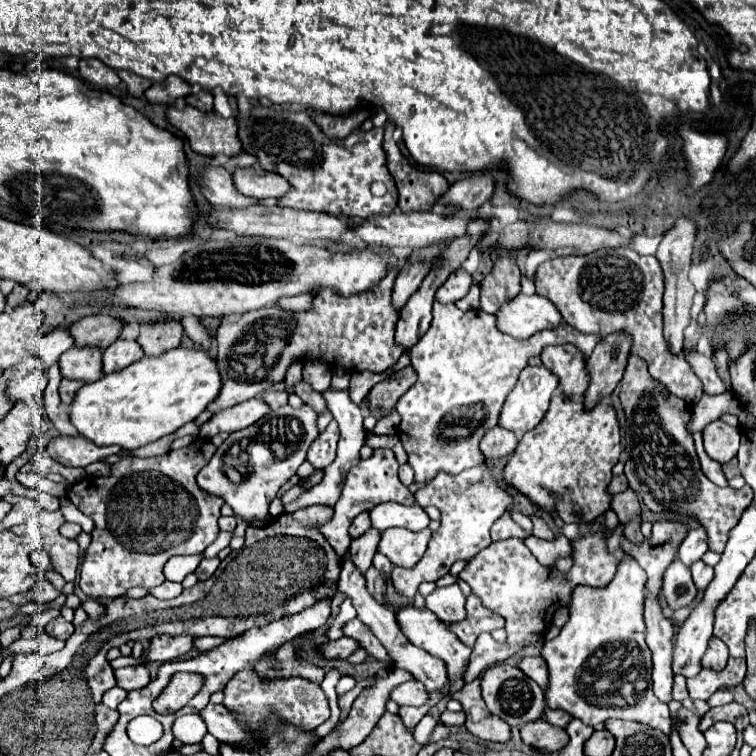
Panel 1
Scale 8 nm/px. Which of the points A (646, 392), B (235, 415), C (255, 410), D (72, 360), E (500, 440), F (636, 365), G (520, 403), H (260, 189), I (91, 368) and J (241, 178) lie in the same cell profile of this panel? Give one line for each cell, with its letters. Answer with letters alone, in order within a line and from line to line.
A F
B C
D I
E
G
H J

